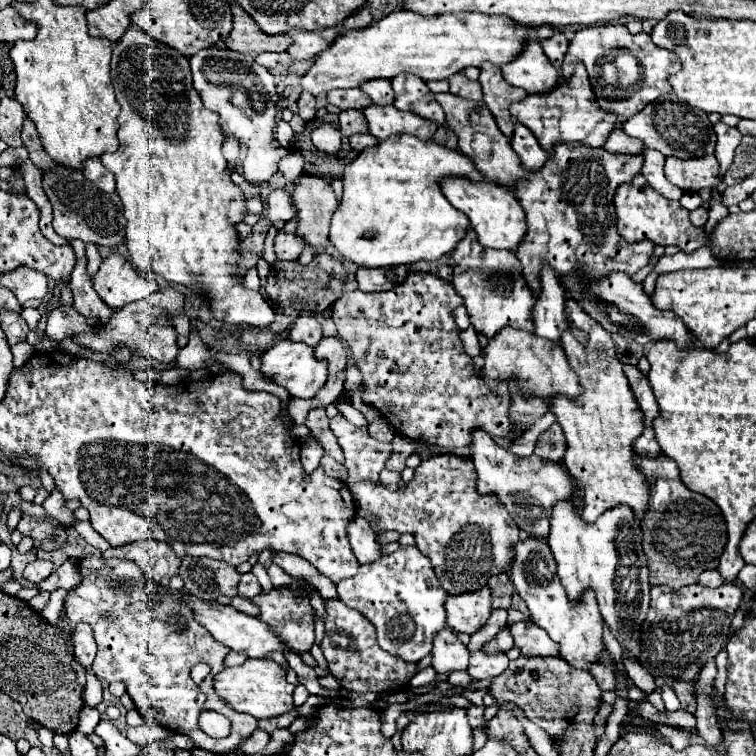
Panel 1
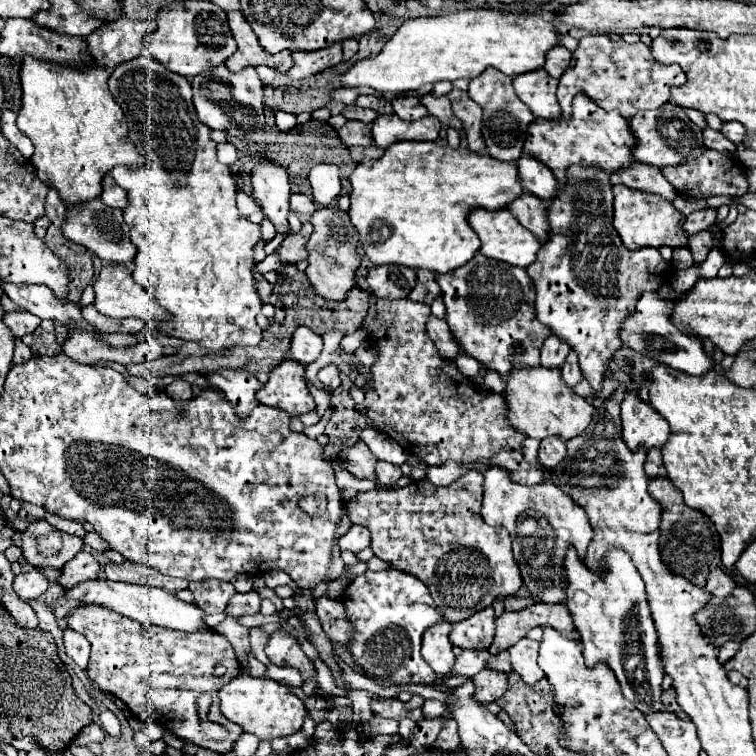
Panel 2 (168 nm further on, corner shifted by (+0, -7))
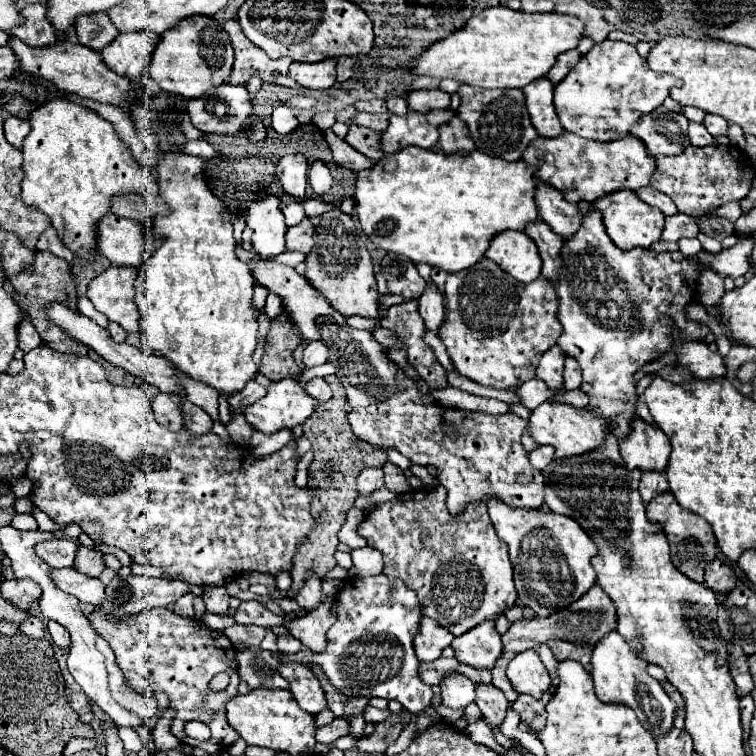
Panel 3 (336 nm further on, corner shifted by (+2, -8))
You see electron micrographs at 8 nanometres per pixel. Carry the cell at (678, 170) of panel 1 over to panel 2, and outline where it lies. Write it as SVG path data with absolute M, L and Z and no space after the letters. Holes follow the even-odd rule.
M706 149L698 159L686 161L678 167L664 167L660 171L666 177L666 181L670 181L670 185L682 197L692 197L692 199L698 199L698 197L706 199L710 195L740 197L740 195L748 193L748 179L746 179L744 165L740 167L740 161L736 161L734 157L726 157L726 155L712 151L712 149Z

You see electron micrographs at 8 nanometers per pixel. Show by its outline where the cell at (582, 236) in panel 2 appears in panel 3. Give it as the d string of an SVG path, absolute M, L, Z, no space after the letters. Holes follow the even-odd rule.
M580 202L578 206L582 212L582 218L580 218L582 224L574 232L572 238L564 240L564 246L560 250L562 274L558 278L558 284L554 284L556 296L558 296L558 320L564 328L564 332L560 336L560 348L566 356L576 358L582 368L580 390L584 390L590 396L588 408L600 412L604 416L604 420L610 422L614 436L622 438L630 430L628 426L630 426L632 418L636 416L634 402L638 400L638 396L634 392L636 382L634 382L632 374L636 370L640 370L642 364L660 358L660 354L666 352L672 344L672 332L668 332L666 328L660 328L660 324L656 324L656 316L672 314L672 320L676 320L680 324L680 328L684 328L684 336L704 338L710 330L684 316L684 306L690 300L694 300L698 270L700 270L700 266L708 266L708 268L716 270L720 276L732 276L732 278L744 276L750 270L750 254L754 248L754 238L752 236L738 238L736 246L726 248L716 256L708 254L706 250L702 250L694 258L684 258L680 252L660 252L658 254L650 248L634 248L630 252L624 252L624 250L620 252L620 248L616 248L616 244L606 234L602 214L596 208L592 208L590 204Z

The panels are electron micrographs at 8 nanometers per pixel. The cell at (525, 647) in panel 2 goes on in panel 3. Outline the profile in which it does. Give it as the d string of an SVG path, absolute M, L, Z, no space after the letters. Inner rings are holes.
M524 650L516 654L510 660L506 674L514 690L518 690L520 694L530 694L534 698L540 698L542 692L552 686L552 678L534 650Z

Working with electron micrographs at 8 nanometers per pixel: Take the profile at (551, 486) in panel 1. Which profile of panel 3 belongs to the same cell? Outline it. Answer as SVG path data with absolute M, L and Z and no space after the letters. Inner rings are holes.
M498 498L488 500L486 506L496 534L510 548L518 596L522 604L530 606L538 616L550 616L560 608L568 608L568 604L576 602L596 582L596 572L590 566L590 558L596 554L596 544L576 520L540 508L512 508Z

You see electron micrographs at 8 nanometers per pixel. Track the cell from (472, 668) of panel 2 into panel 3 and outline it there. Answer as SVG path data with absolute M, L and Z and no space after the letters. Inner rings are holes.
M440 658L440 660L434 660L432 664L422 664L420 666L420 678L426 682L426 684L432 684L432 686L440 686L440 682L446 678L448 672L458 672L458 666L460 662L456 658Z

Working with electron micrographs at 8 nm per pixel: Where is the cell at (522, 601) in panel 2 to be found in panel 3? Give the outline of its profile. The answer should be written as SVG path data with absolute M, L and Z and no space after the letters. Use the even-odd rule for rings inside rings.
M514 604L514 606L508 608L504 614L506 614L506 618L508 618L510 622L516 622L516 620L520 620L520 618L534 618L534 616L536 616L536 614L532 612L532 608L520 606L520 604Z

